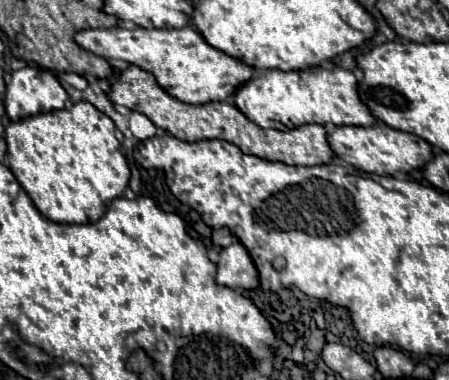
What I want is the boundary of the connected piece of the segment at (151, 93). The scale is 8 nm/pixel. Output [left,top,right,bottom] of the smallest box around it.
[106,66,334,166]

